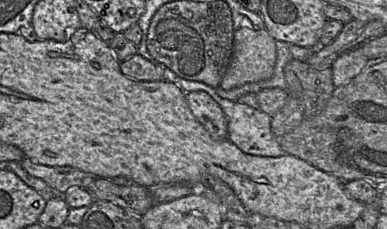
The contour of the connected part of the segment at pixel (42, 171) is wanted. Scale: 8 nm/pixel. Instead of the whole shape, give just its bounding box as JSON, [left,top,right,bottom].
[22,158,97,195]

